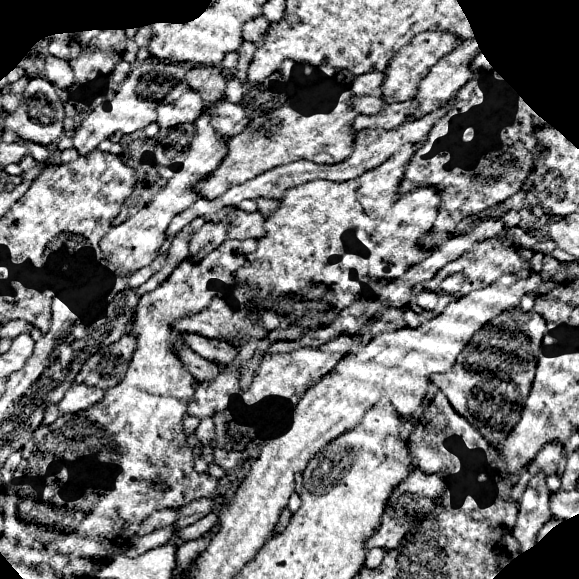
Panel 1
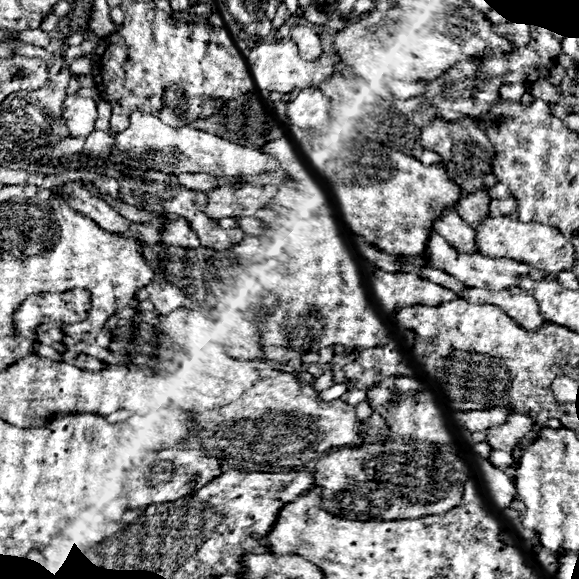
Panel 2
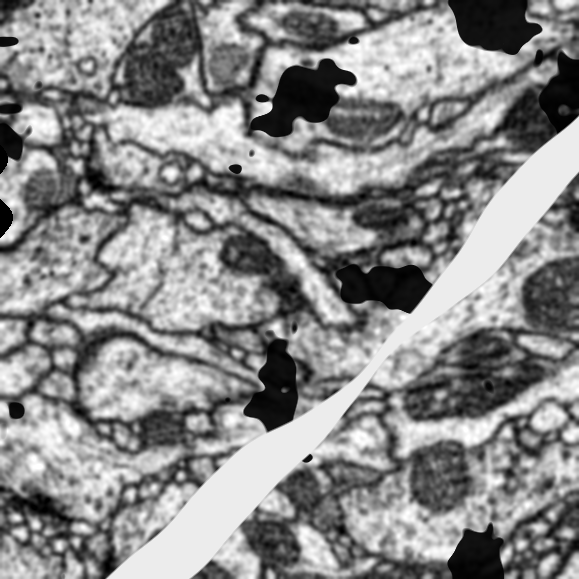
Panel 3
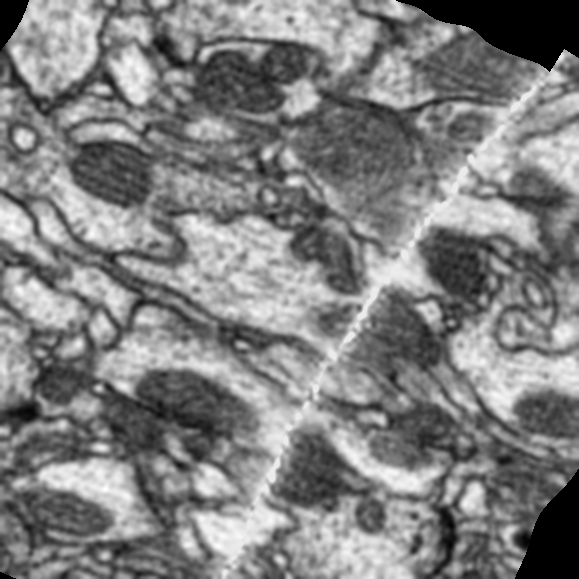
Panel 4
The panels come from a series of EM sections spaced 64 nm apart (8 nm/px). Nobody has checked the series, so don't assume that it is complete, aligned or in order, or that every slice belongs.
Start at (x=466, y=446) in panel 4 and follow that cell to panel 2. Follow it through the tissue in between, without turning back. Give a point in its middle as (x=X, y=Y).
(x=109, y=185)

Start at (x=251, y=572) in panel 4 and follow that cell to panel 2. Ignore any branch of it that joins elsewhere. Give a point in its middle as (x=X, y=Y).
(x=262, y=28)

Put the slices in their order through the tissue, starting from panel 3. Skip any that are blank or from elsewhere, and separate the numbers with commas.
3, 1, 2, 4

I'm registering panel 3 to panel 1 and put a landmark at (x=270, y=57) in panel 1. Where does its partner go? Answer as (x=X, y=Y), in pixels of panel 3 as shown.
(x=148, y=460)

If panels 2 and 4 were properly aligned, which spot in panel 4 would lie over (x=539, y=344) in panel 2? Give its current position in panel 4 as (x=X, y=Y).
(x=41, y=189)

